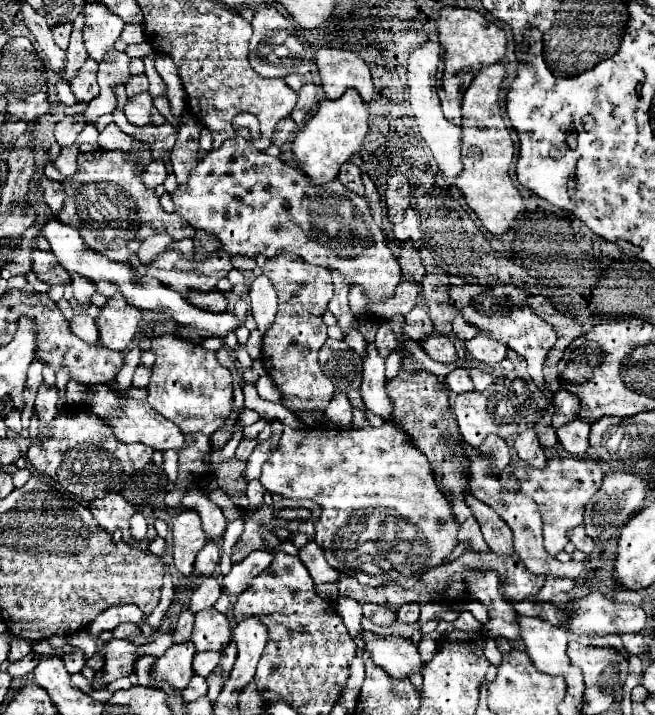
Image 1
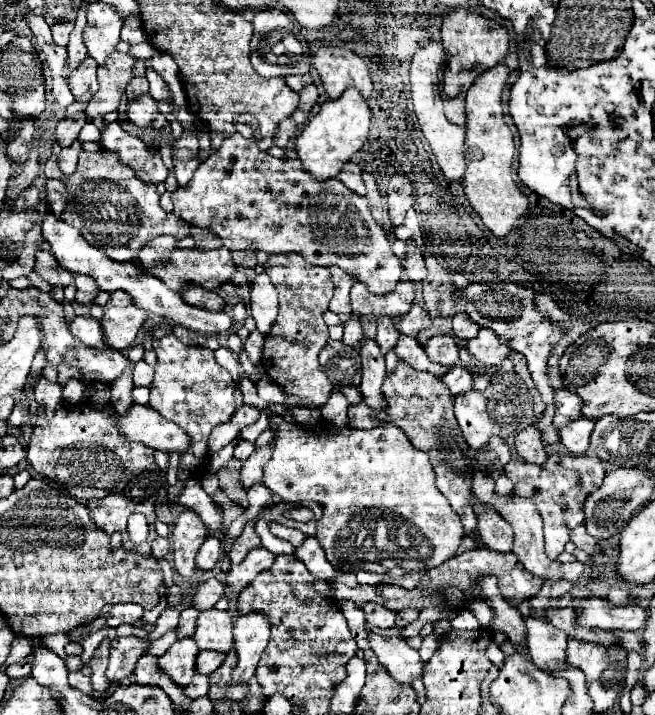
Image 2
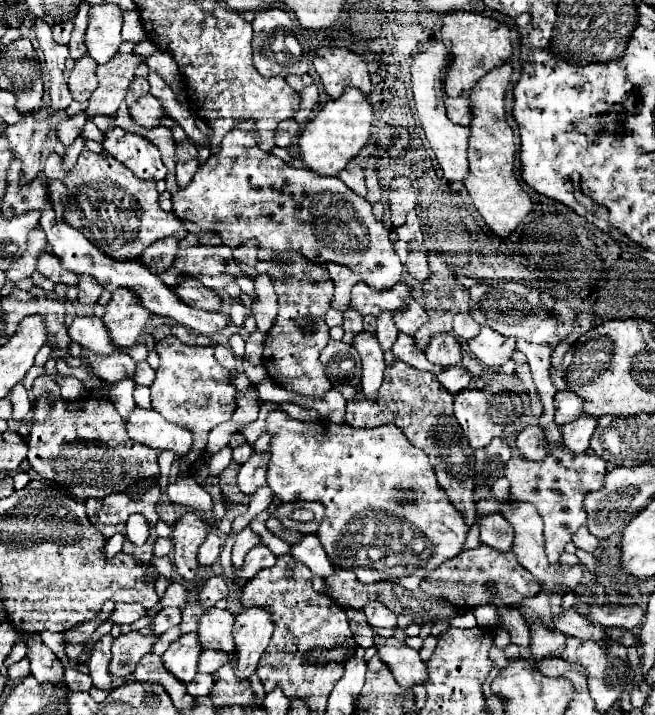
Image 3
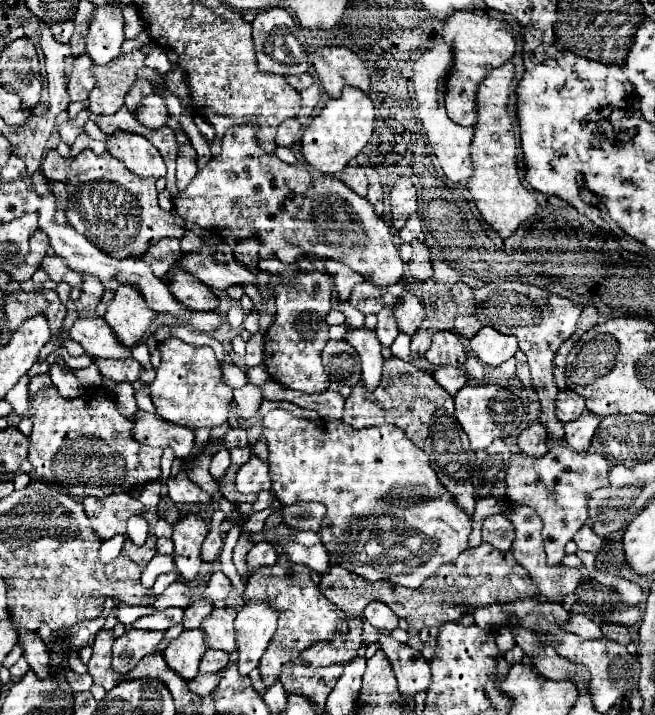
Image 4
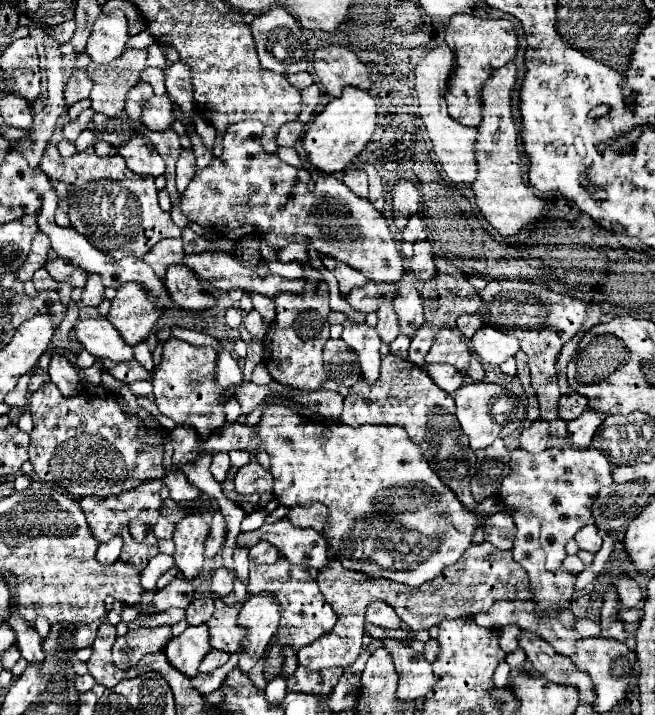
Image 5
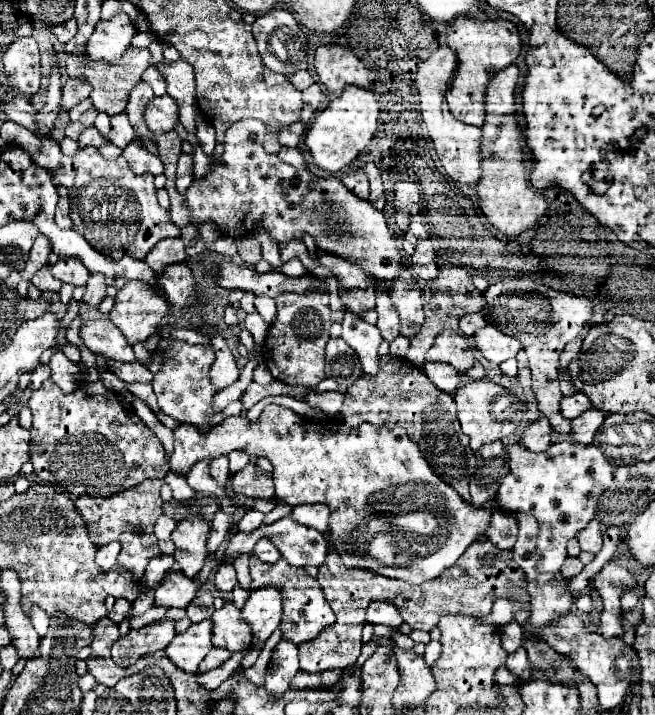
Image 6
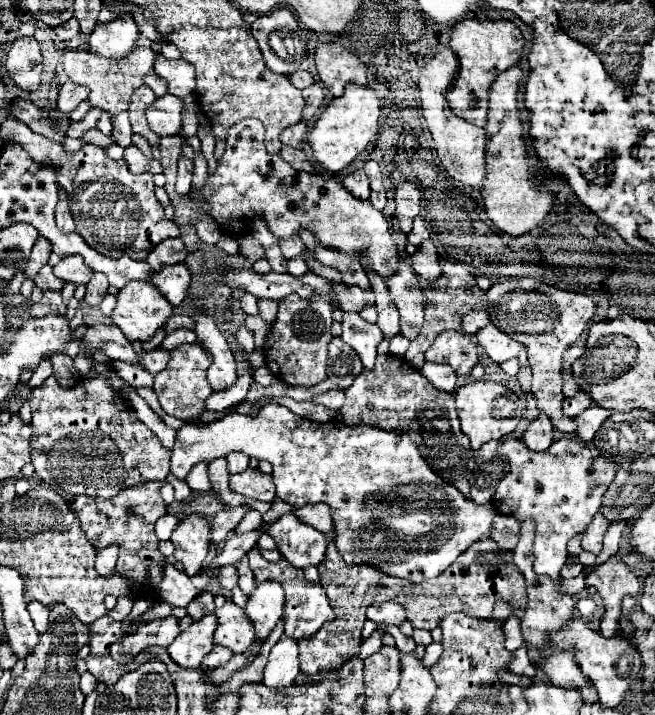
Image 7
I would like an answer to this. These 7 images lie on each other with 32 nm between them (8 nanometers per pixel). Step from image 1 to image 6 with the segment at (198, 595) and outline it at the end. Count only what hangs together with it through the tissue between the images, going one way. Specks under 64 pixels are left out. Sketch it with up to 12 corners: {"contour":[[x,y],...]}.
{"contour":[[218,566],[214,588],[230,592],[236,586],[232,566]]}

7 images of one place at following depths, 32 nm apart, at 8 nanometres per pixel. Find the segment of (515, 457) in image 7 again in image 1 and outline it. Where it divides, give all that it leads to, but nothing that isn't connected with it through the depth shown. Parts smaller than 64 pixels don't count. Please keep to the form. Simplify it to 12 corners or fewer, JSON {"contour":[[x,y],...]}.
{"contour":[[552,458],[516,468],[520,492],[534,498],[544,548],[556,556],[566,530],[604,472],[592,458]]}

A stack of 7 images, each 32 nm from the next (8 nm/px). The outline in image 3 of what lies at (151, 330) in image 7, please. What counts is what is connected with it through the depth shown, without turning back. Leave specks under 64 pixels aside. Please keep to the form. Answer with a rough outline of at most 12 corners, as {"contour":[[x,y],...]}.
{"contour":[[118,288],[102,316],[118,348],[134,346],[150,312]]}

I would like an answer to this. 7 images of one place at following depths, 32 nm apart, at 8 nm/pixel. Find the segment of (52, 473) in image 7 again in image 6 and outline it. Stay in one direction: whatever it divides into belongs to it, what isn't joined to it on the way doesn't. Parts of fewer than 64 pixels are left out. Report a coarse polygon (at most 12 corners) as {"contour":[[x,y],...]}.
{"contour":[[102,380],[32,392],[30,462],[72,496],[164,478],[156,434]]}

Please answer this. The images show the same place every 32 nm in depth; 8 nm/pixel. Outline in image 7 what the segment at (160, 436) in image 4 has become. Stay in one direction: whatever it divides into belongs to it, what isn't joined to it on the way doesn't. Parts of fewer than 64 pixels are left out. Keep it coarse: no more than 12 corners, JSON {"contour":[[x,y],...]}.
{"contour":[[266,404],[176,430],[170,472],[268,460],[276,496],[324,502],[348,564],[384,534],[420,584],[476,540],[478,506],[406,432]]}

